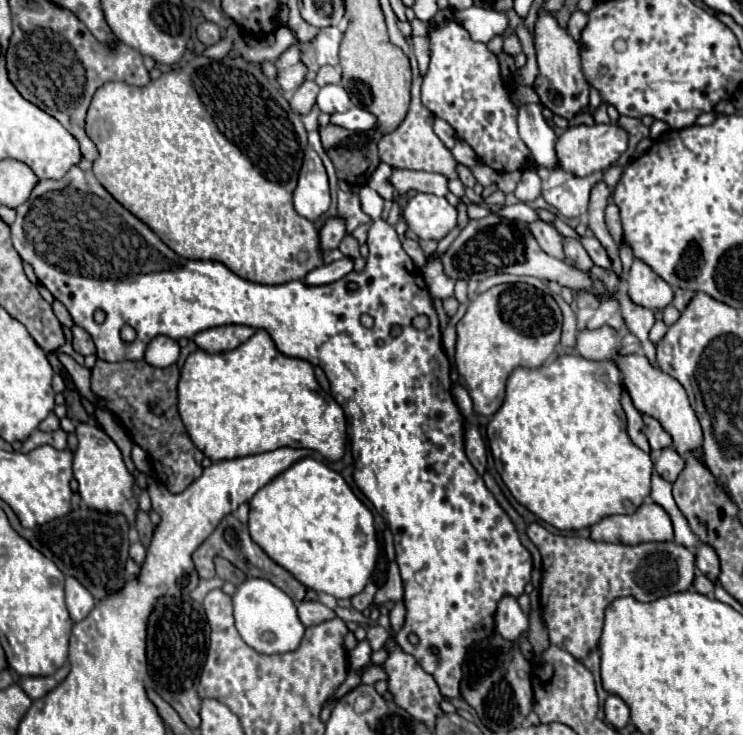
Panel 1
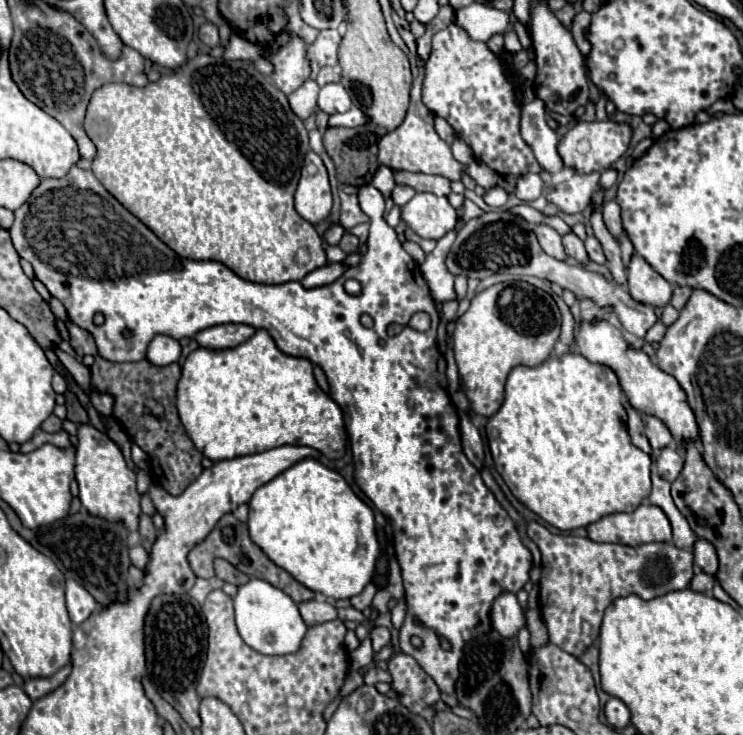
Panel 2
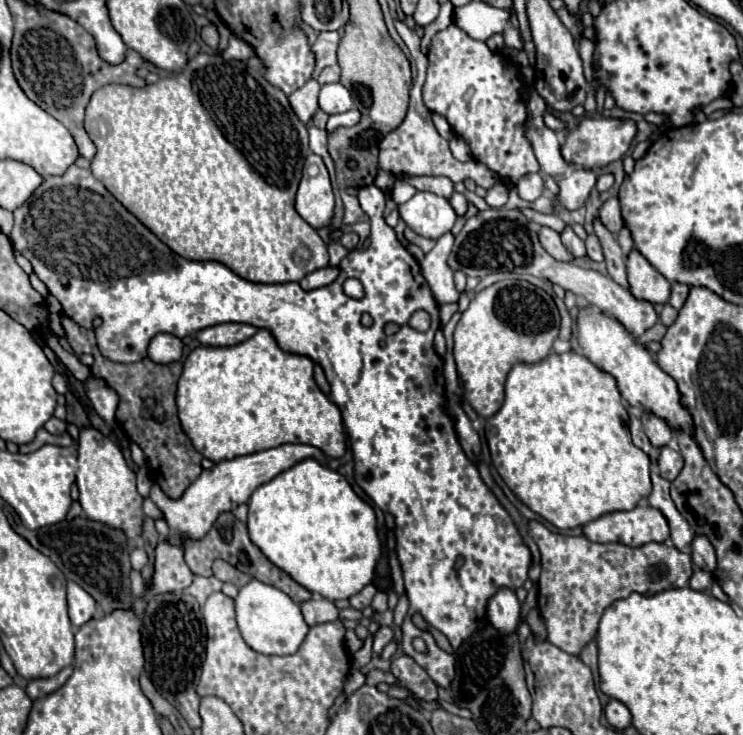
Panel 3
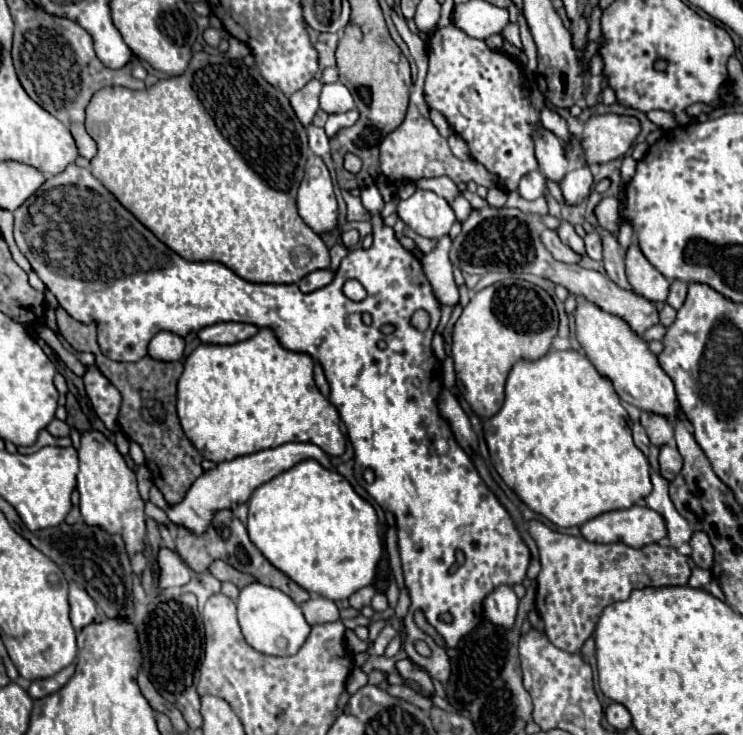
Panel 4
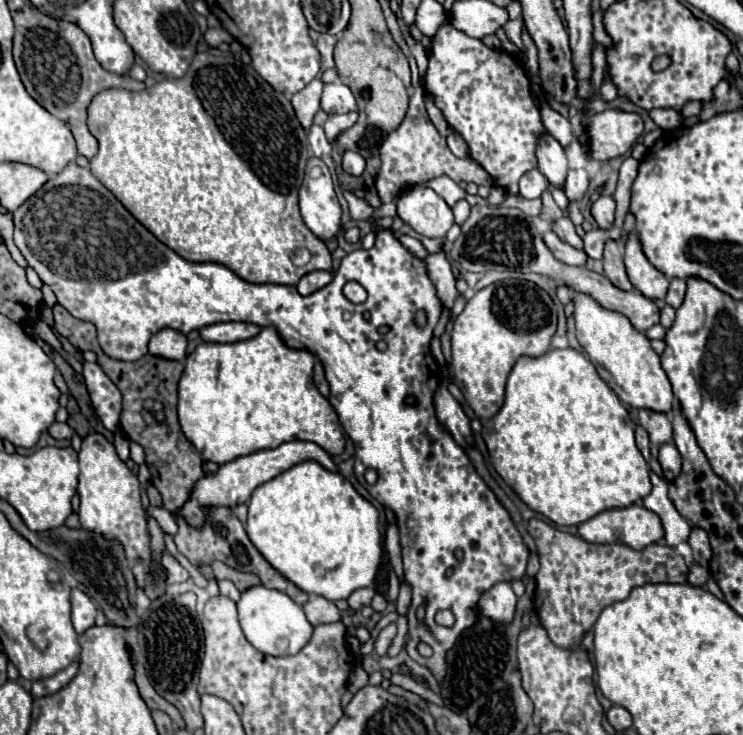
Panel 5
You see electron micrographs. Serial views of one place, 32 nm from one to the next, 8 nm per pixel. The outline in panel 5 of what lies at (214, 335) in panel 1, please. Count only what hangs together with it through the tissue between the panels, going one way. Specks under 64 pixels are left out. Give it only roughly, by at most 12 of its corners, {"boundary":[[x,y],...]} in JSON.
{"boundary":[[246,322],[210,324],[200,330],[204,342],[240,342],[260,326]]}

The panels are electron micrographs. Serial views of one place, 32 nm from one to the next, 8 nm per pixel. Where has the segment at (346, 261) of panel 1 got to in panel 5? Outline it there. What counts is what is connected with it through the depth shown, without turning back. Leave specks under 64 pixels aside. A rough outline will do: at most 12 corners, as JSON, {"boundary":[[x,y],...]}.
{"boundary":[[310,272],[298,282],[302,296],[332,282],[330,272]]}

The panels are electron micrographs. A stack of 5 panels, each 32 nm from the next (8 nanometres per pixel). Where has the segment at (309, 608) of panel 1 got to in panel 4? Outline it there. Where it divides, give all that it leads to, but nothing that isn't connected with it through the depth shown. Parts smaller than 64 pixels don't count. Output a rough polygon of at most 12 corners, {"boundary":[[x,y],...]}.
{"boundary":[[328,598],[302,604],[310,626],[336,622],[338,608]]}

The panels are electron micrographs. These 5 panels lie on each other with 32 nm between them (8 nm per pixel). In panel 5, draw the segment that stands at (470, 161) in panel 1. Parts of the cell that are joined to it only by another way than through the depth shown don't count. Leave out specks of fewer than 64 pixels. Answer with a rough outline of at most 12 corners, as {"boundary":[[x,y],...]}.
{"boundary":[[460,134],[448,136],[448,146],[454,156],[466,158],[468,146]]}

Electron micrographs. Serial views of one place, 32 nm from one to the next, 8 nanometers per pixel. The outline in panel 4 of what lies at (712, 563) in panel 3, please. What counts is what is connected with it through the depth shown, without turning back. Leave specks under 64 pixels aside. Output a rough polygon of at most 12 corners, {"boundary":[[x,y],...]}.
{"boundary":[[694,532],[692,560],[698,568],[712,570],[714,552],[704,532]]}

